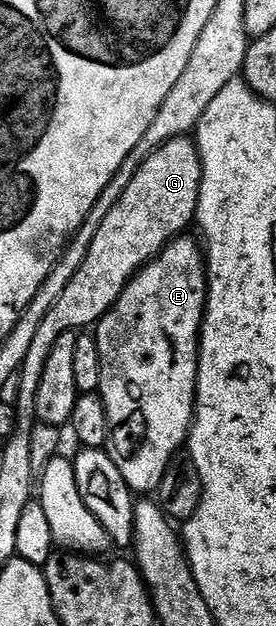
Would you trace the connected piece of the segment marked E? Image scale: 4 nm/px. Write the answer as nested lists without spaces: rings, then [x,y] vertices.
[[[181,234],[165,246],[164,251],[149,262],[145,268],[136,273],[136,277],[128,283],[126,290],[118,298],[118,302],[104,315],[100,323],[95,325],[94,335],[98,342],[98,352],[102,354],[102,382],[98,395],[104,400],[108,414],[108,431],[110,433],[110,455],[113,462],[122,470],[122,478],[126,478],[129,488],[136,494],[152,494],[157,491],[166,474],[168,464],[185,447],[192,422],[196,415],[196,379],[200,369],[200,330],[204,327],[204,314],[208,306],[208,269],[206,252],[199,239],[191,240],[191,235]]]

